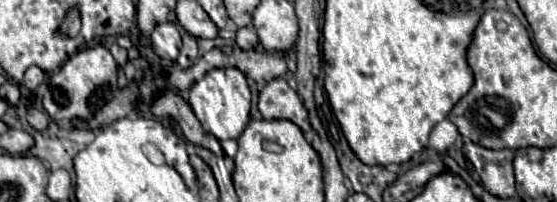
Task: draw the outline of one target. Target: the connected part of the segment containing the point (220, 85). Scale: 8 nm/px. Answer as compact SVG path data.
M211 69L201 81L197 81L189 91L189 105L203 129L215 135L219 141L237 139L249 123L249 107L251 107L251 91L247 85L247 77L235 69Z

